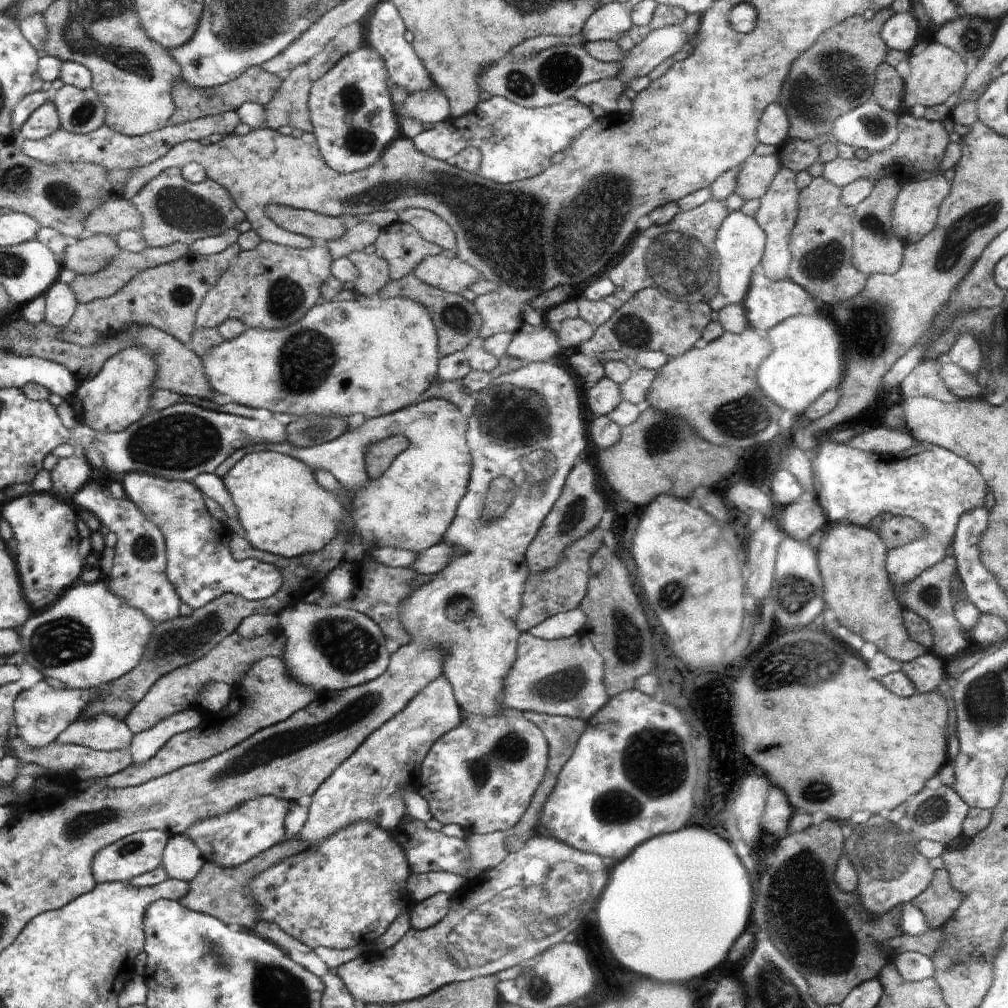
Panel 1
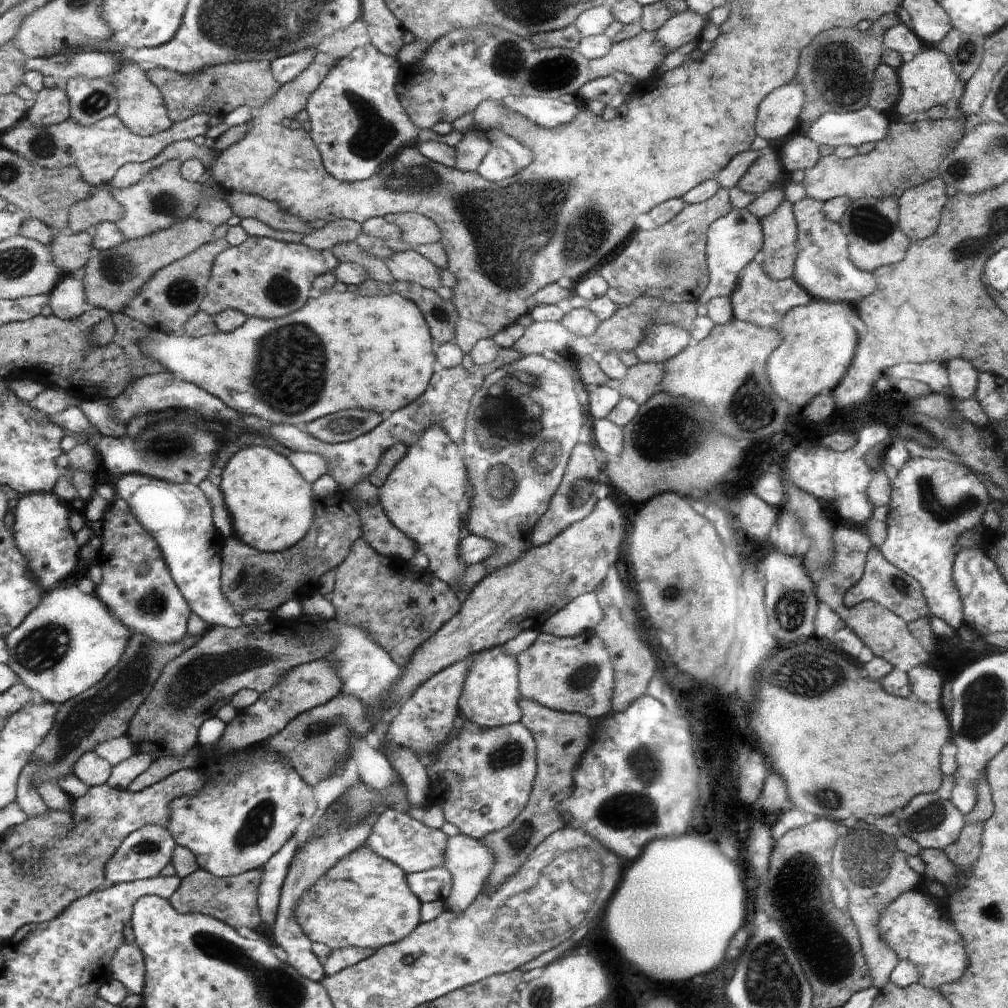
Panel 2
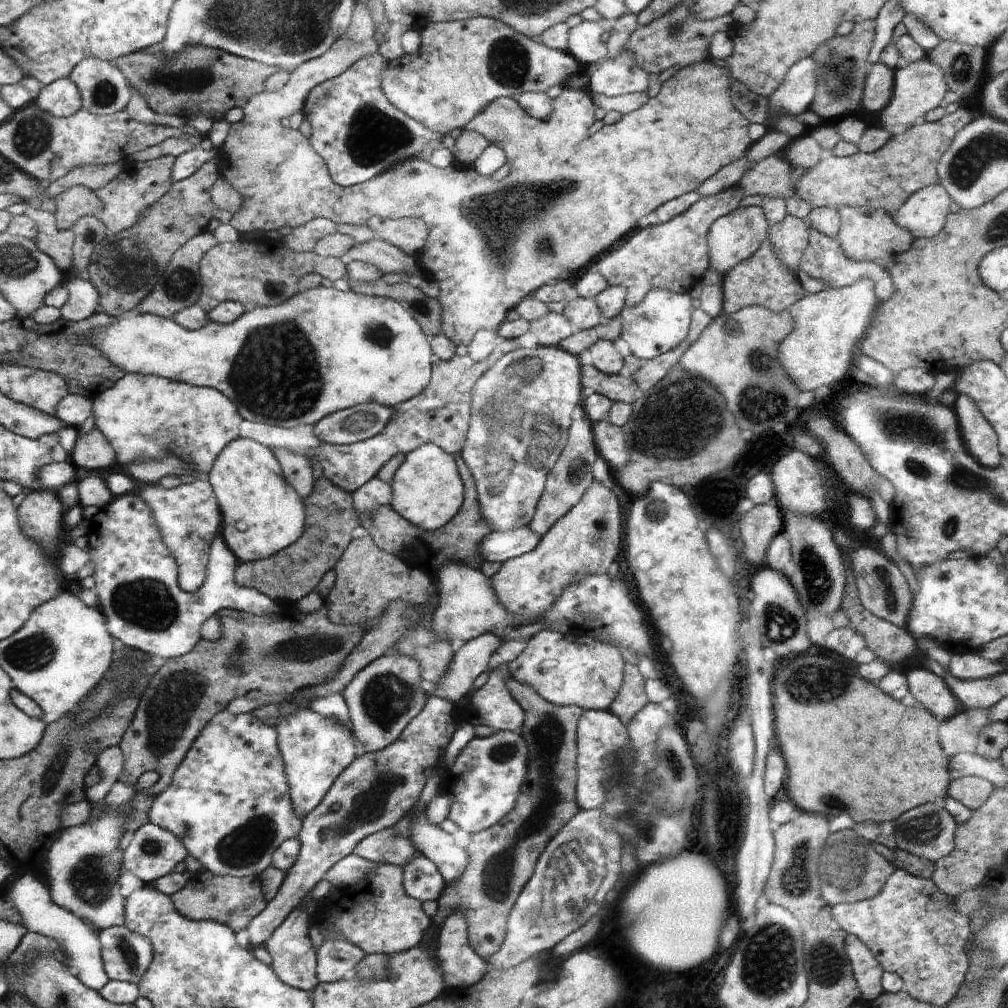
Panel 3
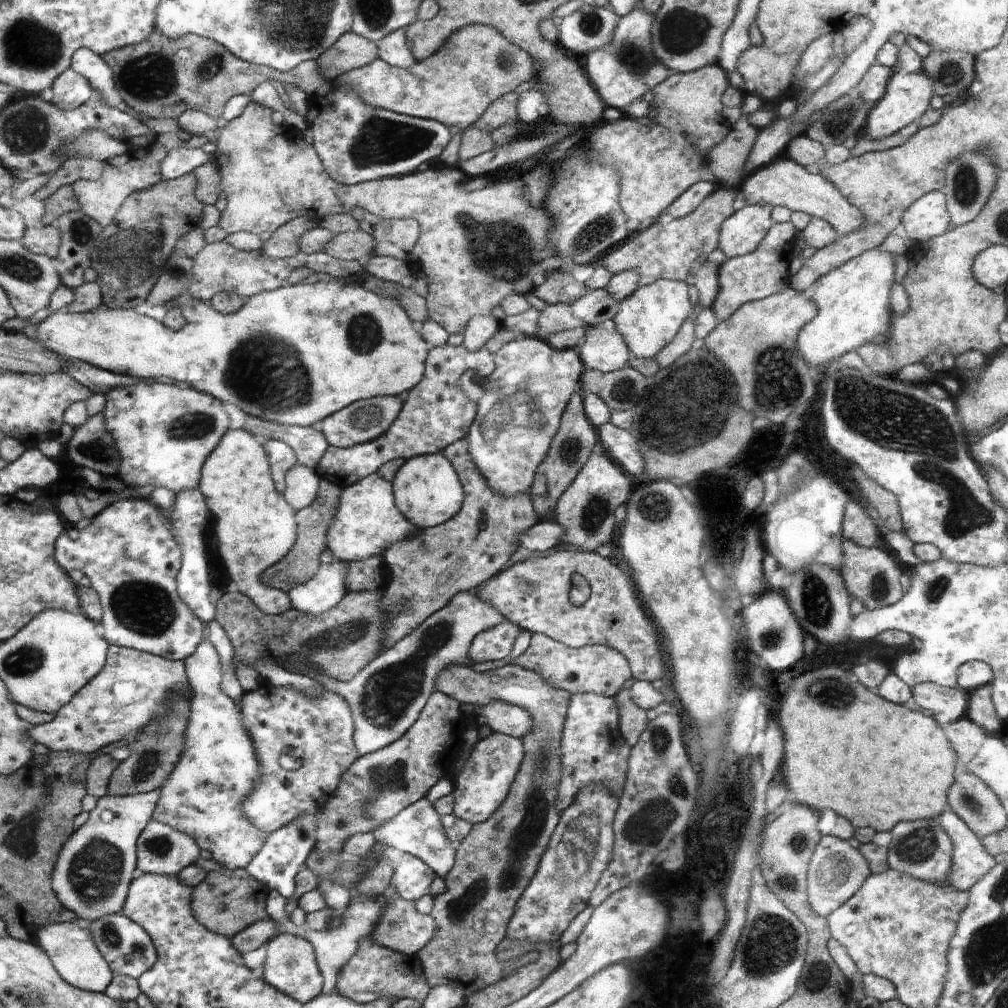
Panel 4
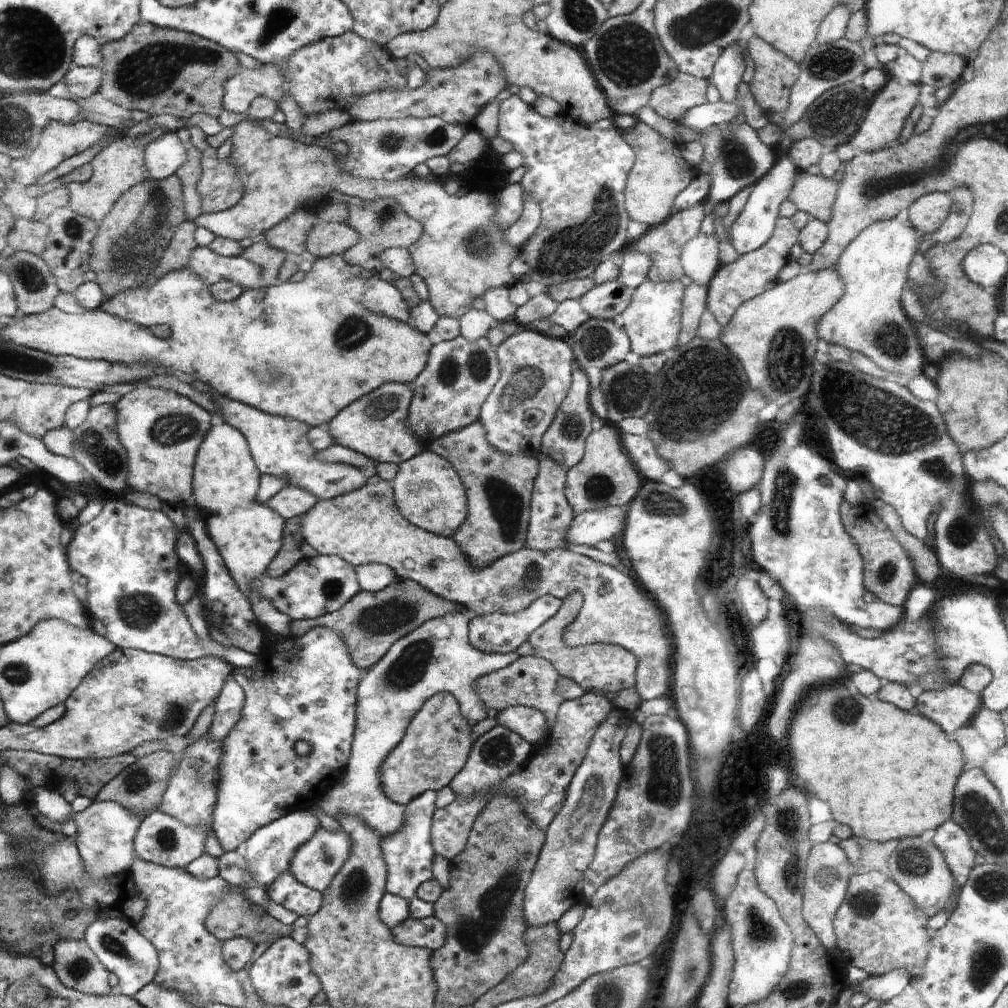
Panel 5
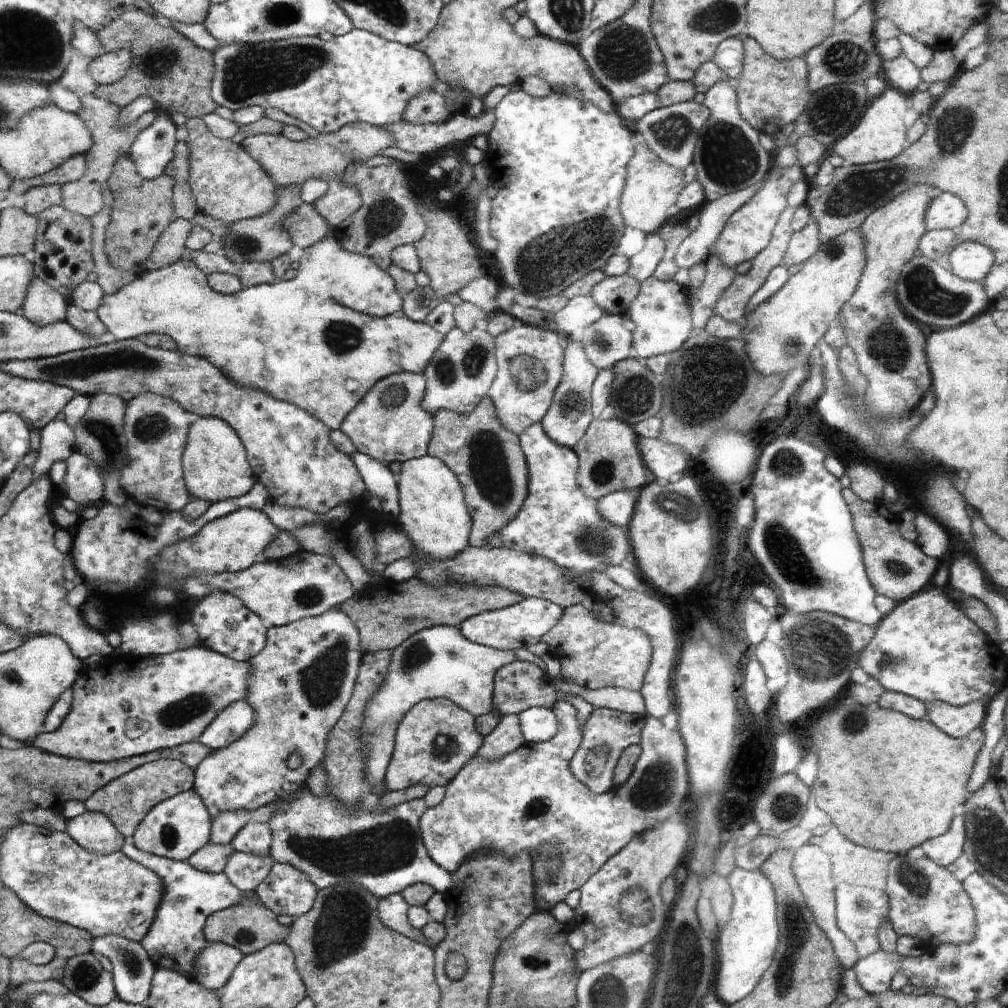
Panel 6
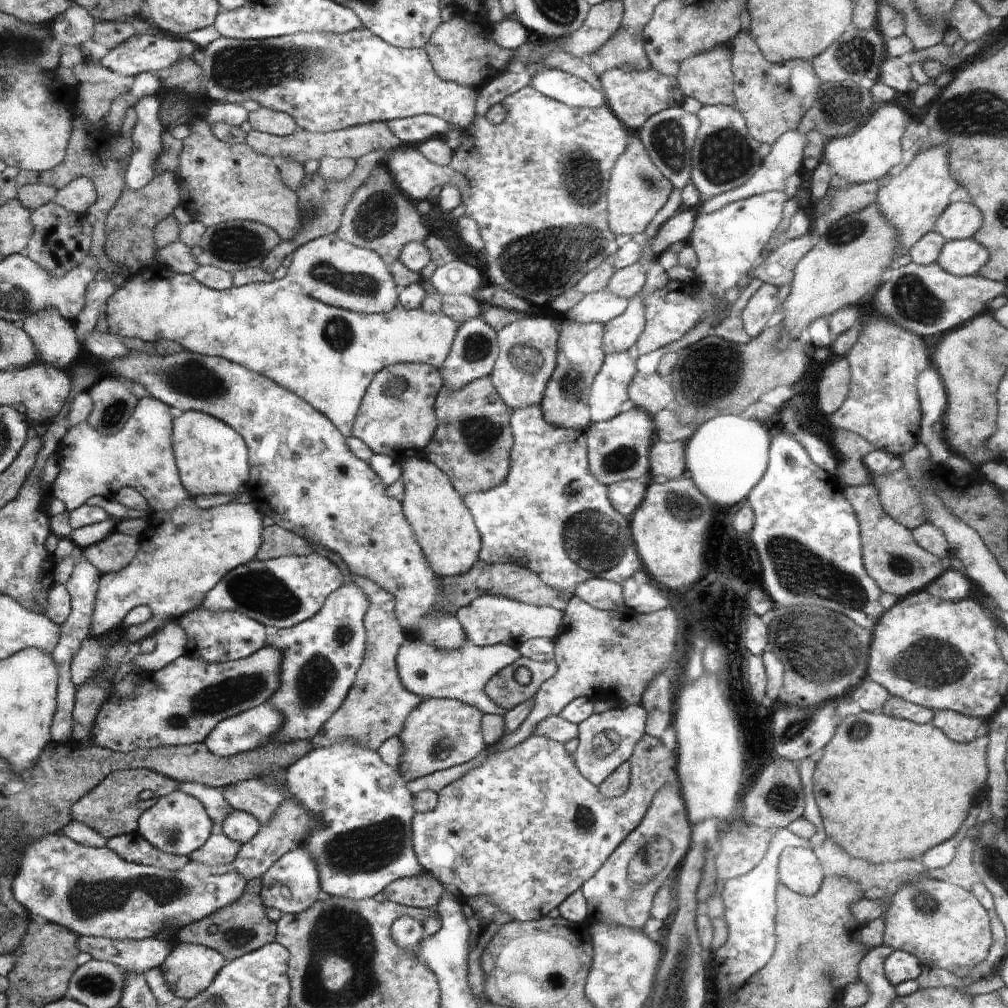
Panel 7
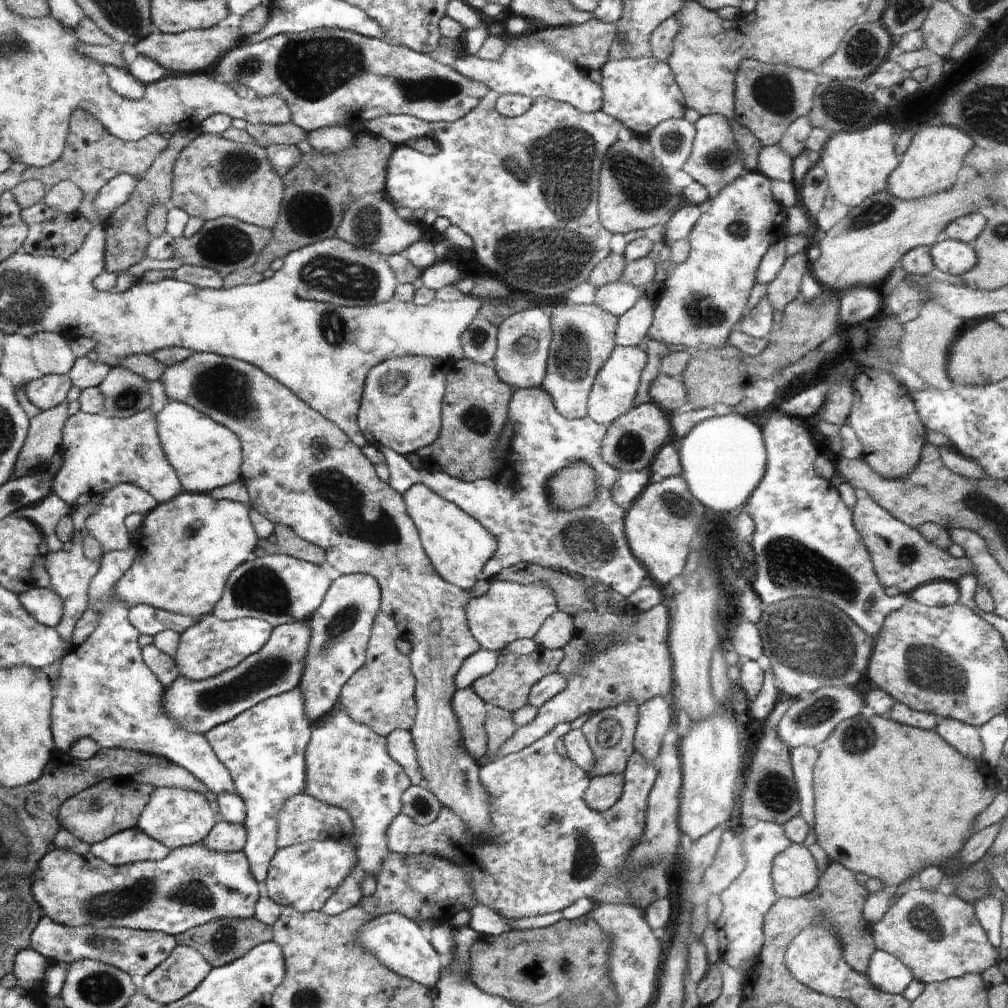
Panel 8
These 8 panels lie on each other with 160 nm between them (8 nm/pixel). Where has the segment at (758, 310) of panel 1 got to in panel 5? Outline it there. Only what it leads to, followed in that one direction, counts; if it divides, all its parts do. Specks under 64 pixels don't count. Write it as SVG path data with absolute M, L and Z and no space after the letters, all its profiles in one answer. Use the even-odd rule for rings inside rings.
M779 217L772 238L758 250L740 255L728 266L721 266L707 288L707 310L723 328L728 326L736 310L749 299L763 294L778 283L778 272L790 262L790 249L797 243L799 231L787 217Z

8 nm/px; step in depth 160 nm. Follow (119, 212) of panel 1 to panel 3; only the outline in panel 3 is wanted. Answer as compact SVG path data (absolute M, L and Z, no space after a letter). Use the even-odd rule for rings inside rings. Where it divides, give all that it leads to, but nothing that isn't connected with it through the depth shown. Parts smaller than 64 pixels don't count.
M72 186L54 199L54 222L59 230L69 230L82 216L98 217L102 212L101 198L94 191L82 186Z

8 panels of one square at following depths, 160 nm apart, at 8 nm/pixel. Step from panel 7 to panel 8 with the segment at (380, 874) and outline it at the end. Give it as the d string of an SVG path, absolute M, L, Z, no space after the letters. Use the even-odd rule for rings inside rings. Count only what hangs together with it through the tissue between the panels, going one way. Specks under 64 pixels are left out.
M132 544L126 550L111 550L102 554L101 568L90 582L89 590L89 606L97 614L99 623L83 643L73 644L60 660L61 674L52 710L53 735L58 750L68 752L78 738L89 736L98 742L101 748L130 749L164 757L193 774L216 798L222 795L236 795L238 792L230 770L217 757L205 735L185 731L178 721L165 714L164 686L143 661L142 648L138 644L140 634L128 620L129 608L113 594L113 588L134 560L135 550L130 548ZM341 706L334 709L337 711L332 718L328 718L328 714L323 717L325 724L321 728L315 726L312 728L312 736L305 750L306 772L303 792L330 806L344 809L346 814L350 815L353 820L353 829L347 840L358 854L358 870L354 870L354 874L350 873L350 878L346 878L346 882L342 882L342 886L334 890L334 898L330 898L330 902L326 901L322 906L320 911L326 915L344 913L346 909L362 902L360 888L362 888L364 876L378 875L383 868L384 856L392 852L387 845L387 831L390 824L402 814L402 798L411 785L404 769L388 755L388 742L385 737L375 733L369 726L356 722Z

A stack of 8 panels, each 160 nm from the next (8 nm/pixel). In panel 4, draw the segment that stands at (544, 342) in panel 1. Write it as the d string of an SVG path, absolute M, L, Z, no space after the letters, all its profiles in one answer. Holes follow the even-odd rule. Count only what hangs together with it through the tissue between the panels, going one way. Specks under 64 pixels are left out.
M555 303L548 305L539 312L537 321L539 327L538 338L546 340L551 333L559 333L578 327L586 327L586 324L572 315L570 305Z

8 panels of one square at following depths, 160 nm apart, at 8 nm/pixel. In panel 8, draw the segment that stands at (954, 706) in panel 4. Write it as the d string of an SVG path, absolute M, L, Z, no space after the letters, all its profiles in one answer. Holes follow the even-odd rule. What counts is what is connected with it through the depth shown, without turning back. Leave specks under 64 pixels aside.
M946 717L936 725L936 732L948 744L952 744L962 756L981 760L983 744L979 737L979 730L974 725Z

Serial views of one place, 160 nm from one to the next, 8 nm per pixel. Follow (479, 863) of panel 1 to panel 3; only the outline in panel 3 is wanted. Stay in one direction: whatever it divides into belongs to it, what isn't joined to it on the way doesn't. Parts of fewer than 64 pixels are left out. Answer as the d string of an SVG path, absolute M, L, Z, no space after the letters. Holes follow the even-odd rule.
M437 772L430 774L430 786L426 786L426 794L422 794L422 798L418 798L418 806L415 806L406 816L403 816L406 826L408 826L408 835L413 840L417 851L422 857L430 859L438 866L441 874L445 877L446 883L452 883L457 879L467 867L469 856L467 850L458 846L453 836L442 830L439 825L429 823L425 817L425 810L430 801L438 796L438 785L440 775ZM454 912L440 928L436 956L447 991L470 988L480 982L489 965L470 947L464 916Z

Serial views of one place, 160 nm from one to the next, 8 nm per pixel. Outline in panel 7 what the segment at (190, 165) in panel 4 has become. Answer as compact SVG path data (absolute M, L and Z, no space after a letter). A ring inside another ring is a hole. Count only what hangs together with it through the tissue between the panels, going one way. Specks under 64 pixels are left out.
M142 96L138 102L131 102L136 110L136 124L130 136L134 146L130 164L125 170L125 188L140 190L154 178L156 160L162 152L162 134L167 130L160 118L159 96Z

